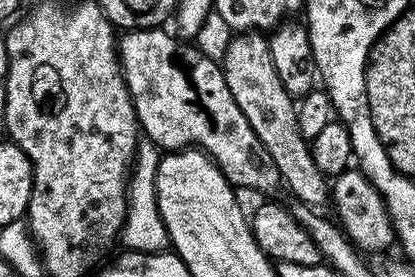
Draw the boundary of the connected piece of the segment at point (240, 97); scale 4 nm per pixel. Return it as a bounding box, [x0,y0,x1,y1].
[219,34,331,210]

